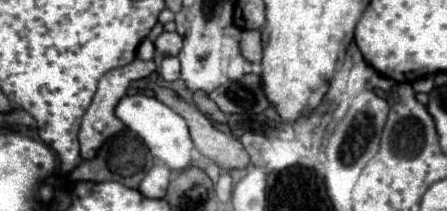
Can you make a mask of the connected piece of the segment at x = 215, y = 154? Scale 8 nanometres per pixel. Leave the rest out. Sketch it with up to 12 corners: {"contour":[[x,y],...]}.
{"contour":[[171,90],[159,100],[187,120],[195,148],[223,170],[249,166],[237,138]]}

